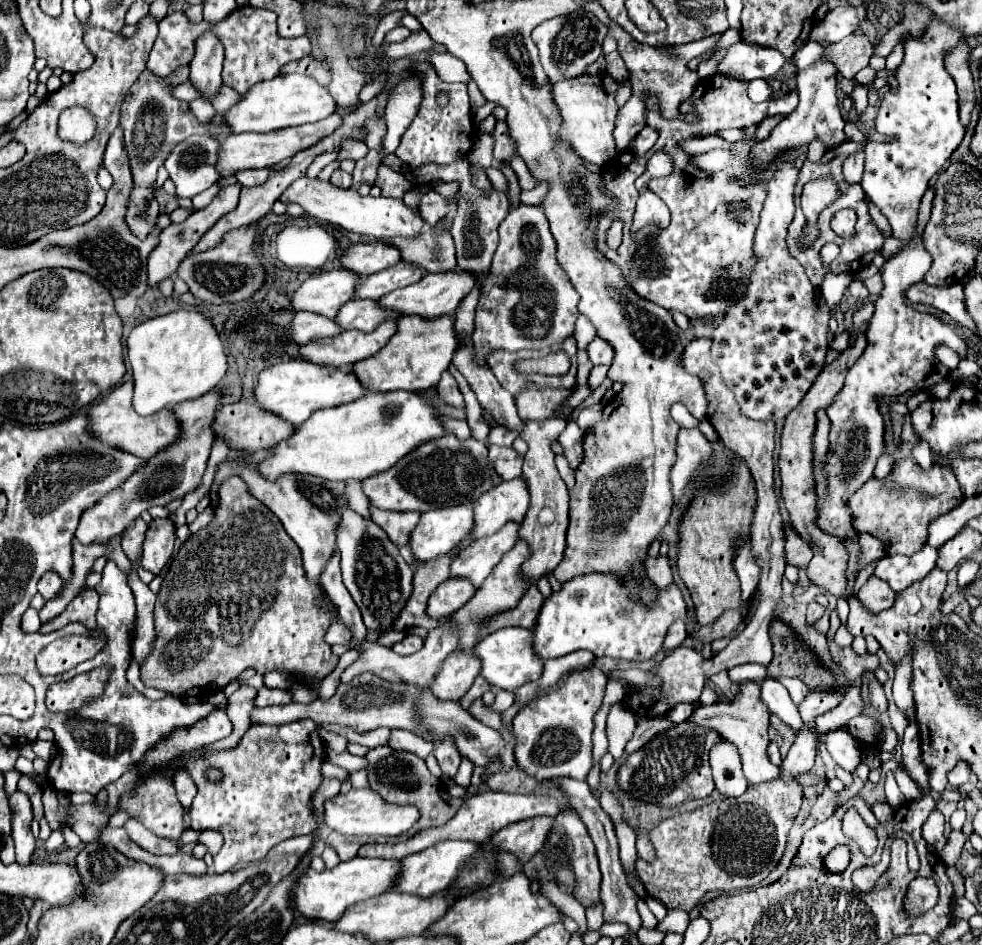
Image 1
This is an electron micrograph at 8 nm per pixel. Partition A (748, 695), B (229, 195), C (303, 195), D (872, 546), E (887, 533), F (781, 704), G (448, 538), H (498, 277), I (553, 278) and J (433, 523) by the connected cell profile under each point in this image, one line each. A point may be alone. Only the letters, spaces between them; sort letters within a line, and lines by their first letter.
A
B
C
D
E
F
G J
H I

